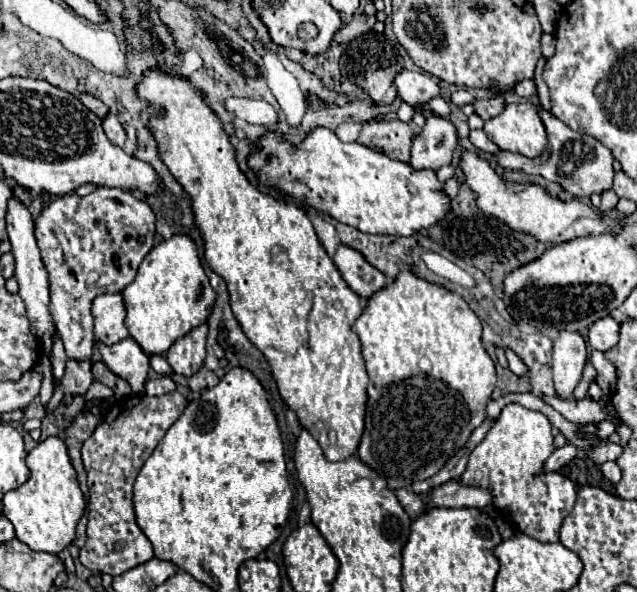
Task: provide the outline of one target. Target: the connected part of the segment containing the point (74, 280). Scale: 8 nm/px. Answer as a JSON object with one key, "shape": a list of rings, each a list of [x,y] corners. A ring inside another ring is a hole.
{"shape":[[[99,186],[95,192],[87,196],[67,194],[55,196],[39,216],[35,218],[35,240],[41,250],[41,260],[49,272],[49,292],[51,304],[49,312],[53,316],[55,328],[65,344],[65,352],[69,358],[91,358],[93,352],[93,316],[91,316],[91,302],[97,294],[109,292],[123,292],[137,274],[137,266],[147,256],[147,252],[155,244],[155,214],[151,206],[137,198],[131,192],[121,188],[107,188]]]}

